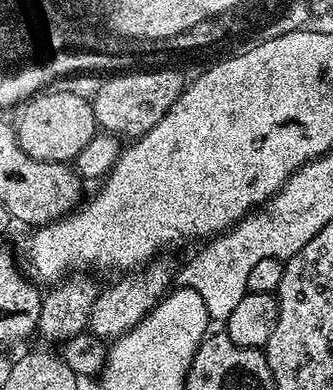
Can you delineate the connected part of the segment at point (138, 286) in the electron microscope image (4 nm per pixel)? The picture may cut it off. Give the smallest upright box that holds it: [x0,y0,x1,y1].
[89,258,177,342]

